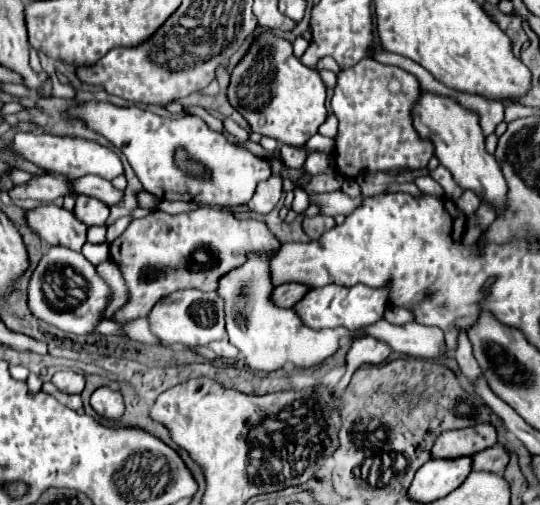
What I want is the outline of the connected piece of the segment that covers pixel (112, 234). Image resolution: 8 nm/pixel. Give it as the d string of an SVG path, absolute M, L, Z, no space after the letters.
M124 216L124 218L116 220L112 226L108 226L108 234L106 234L108 244L110 244L112 240L116 240L116 238L126 230L126 226L128 226L128 224L130 224L130 216Z

